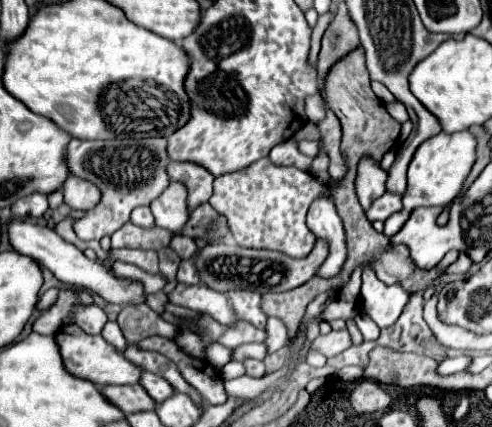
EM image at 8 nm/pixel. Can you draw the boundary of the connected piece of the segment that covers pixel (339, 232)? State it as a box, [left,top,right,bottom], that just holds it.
[308,193,348,279]

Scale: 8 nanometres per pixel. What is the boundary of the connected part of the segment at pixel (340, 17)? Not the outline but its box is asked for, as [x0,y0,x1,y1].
[318,1,360,87]

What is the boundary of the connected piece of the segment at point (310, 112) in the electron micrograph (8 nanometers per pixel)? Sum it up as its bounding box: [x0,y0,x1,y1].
[306,95,326,121]

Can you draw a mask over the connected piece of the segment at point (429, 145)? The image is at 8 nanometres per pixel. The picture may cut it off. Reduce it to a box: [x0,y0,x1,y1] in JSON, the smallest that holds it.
[384,129,476,237]

